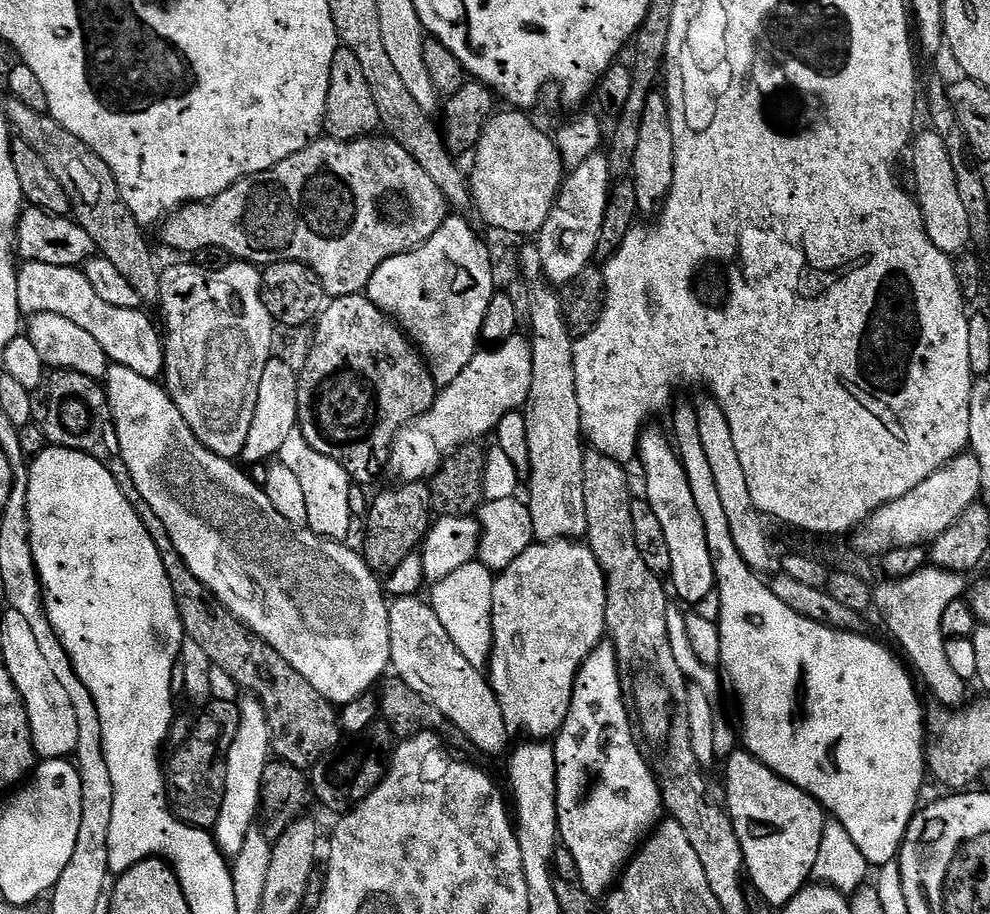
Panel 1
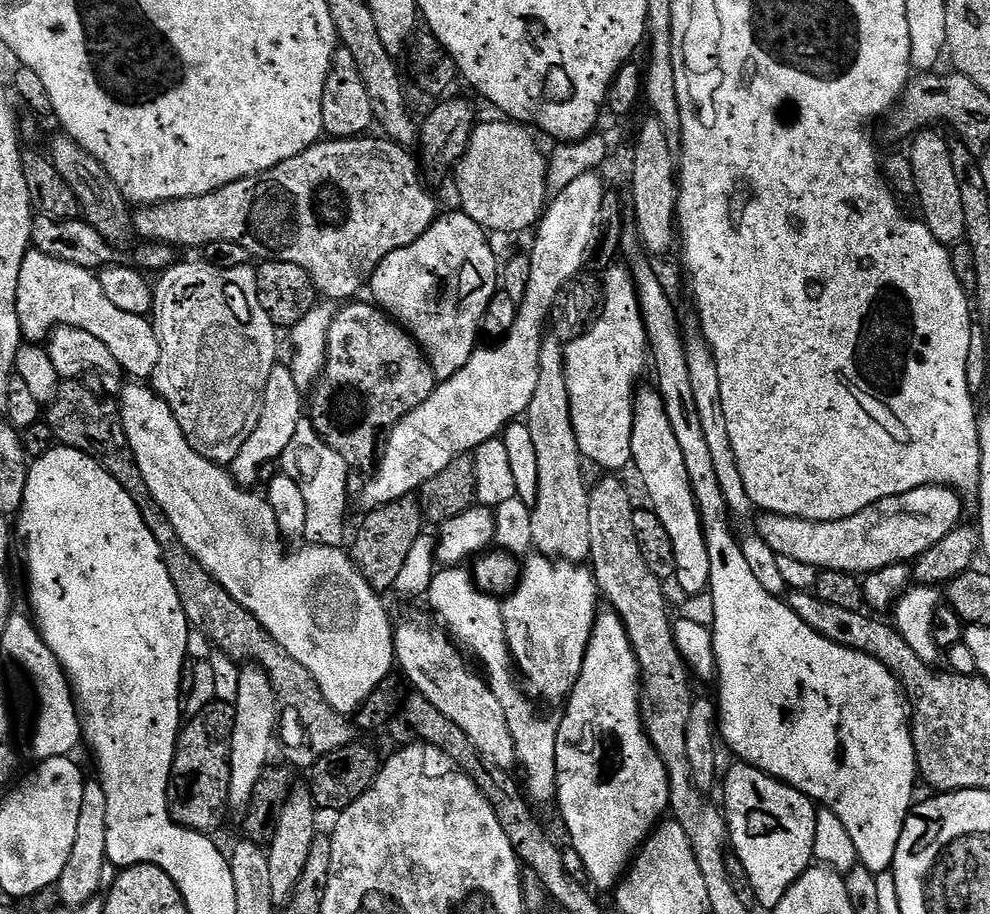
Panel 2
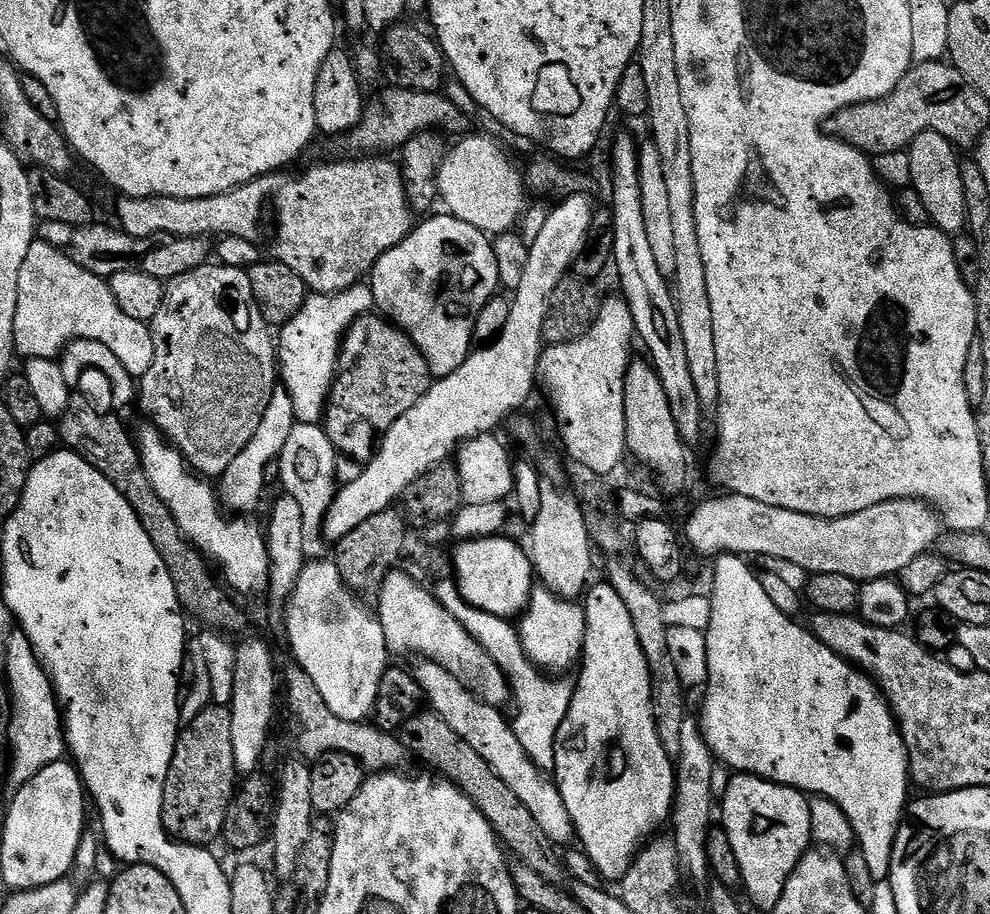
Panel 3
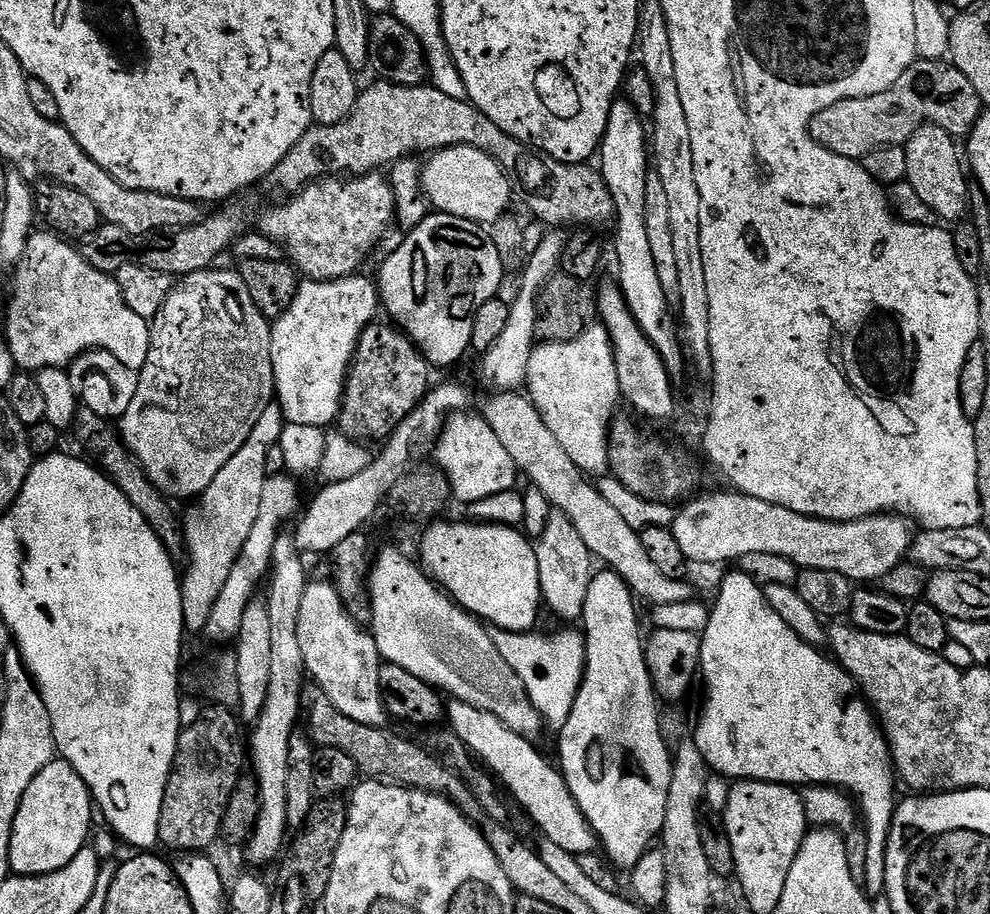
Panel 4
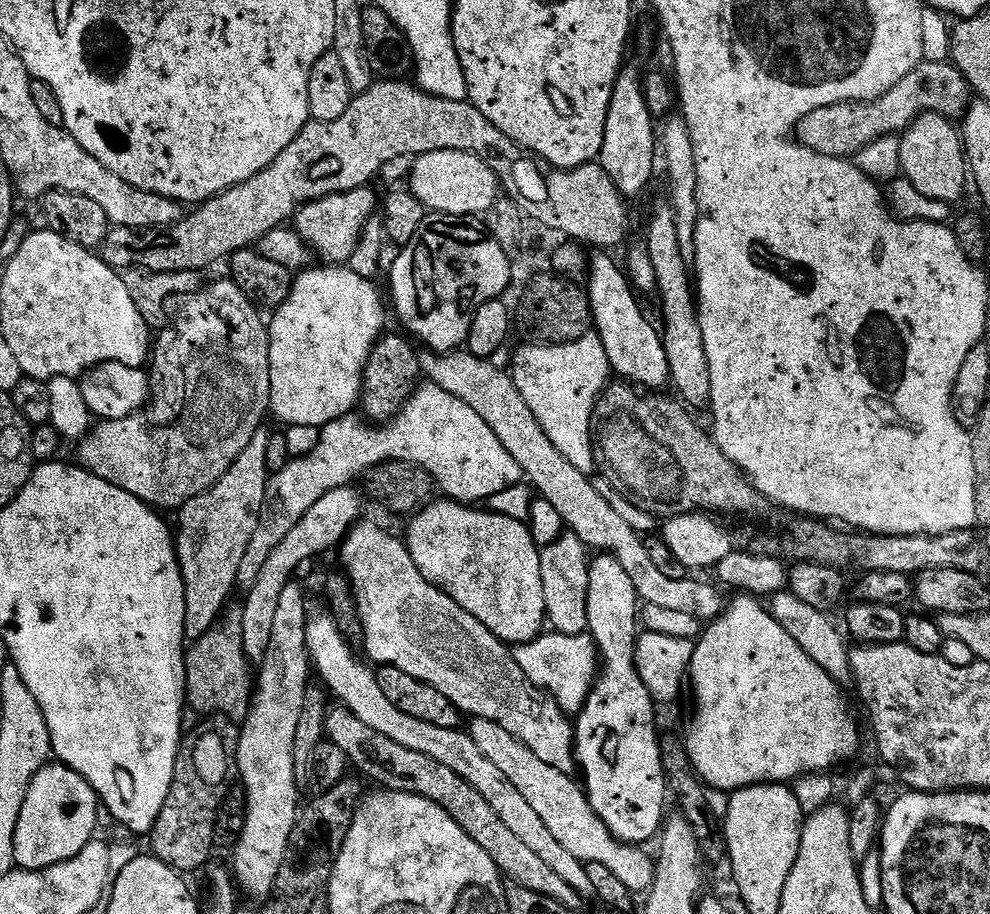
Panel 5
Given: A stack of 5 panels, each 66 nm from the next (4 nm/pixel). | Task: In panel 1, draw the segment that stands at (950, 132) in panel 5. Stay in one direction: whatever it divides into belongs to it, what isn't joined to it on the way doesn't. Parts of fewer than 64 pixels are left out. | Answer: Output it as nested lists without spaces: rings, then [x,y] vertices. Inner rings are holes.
[[[925,130],[917,131],[910,145],[912,156],[912,180],[916,183],[914,195],[920,205],[920,213],[924,219],[924,229],[946,255],[955,257],[969,247],[972,235],[970,234],[970,218],[962,207],[962,198],[958,194],[958,182],[954,178],[954,166],[950,166],[950,154],[936,132]]]

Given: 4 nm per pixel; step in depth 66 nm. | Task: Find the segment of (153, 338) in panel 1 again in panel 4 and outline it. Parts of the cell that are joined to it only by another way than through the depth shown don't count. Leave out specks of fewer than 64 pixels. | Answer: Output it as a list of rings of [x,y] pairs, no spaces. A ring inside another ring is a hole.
[[[33,231],[32,237],[28,239],[24,257],[20,259],[19,264],[14,269],[14,275],[16,277],[12,280],[12,297],[8,300],[8,321],[5,322],[4,332],[2,332],[3,339],[8,342],[8,349],[12,355],[13,365],[28,374],[38,373],[44,368],[67,369],[83,352],[95,350],[114,354],[114,358],[118,358],[118,362],[122,362],[125,366],[130,366],[138,370],[144,365],[146,358],[150,354],[150,334],[152,333],[152,329],[149,321],[143,320],[138,314],[134,314],[134,310],[130,310],[130,306],[126,306],[126,302],[122,298],[122,290],[118,290],[115,279],[109,273],[99,272],[94,266],[90,266],[86,262],[86,258],[75,247],[71,248],[68,245],[71,243],[67,239],[61,238],[51,231],[43,231]]]

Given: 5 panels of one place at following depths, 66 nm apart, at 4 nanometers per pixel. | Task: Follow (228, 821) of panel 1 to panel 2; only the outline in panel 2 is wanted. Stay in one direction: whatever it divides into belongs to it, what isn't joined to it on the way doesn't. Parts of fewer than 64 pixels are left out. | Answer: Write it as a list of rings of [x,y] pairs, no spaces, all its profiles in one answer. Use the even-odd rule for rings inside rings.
[[[245,665],[239,674],[238,696],[232,701],[235,710],[234,731],[231,734],[230,750],[230,794],[229,809],[247,809],[250,798],[254,794],[254,786],[258,786],[258,778],[262,778],[264,769],[269,767],[268,751],[276,738],[279,709],[276,696],[270,686],[269,676],[259,665]]]

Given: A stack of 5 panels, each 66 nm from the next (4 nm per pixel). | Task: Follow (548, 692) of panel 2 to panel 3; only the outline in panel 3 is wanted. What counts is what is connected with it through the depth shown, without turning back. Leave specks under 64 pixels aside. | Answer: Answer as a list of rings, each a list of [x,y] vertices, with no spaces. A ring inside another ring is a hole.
[[[544,586],[533,587],[528,607],[518,620],[520,641],[526,654],[537,668],[556,674],[559,668],[577,667],[584,650],[586,622],[584,609],[579,603],[565,598]]]

